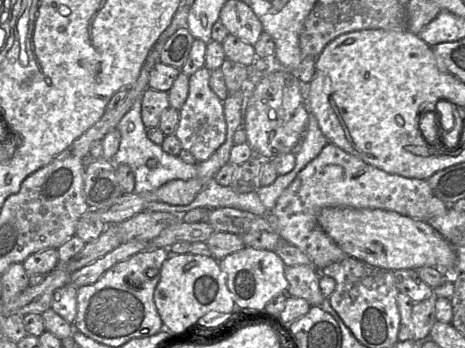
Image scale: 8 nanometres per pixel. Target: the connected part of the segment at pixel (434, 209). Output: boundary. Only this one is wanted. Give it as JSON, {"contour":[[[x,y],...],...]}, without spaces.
{"contour":[[[331,143],[297,174],[266,217],[272,230],[303,251],[317,270],[350,257],[318,223],[319,212],[328,207],[382,209],[425,222],[444,215],[449,209],[434,195],[427,180],[387,173]]]}

